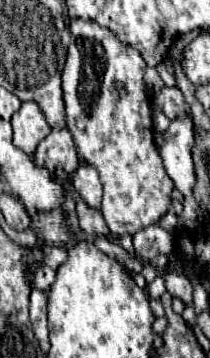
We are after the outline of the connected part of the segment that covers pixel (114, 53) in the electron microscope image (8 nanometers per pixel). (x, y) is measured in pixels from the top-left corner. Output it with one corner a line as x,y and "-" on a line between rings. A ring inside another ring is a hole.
75,18
69,24
71,44
67,50
67,62
63,68
63,100
67,110
67,126
73,134
77,156
85,158
85,162
93,162
95,170
99,172
103,184
103,218
113,236
133,236
135,232
157,224
171,206
171,190
173,180
165,174
165,166
161,162
161,152
157,150
155,142
155,128
153,128
153,112
151,100
145,86
145,60
133,46
125,46
111,30
97,26
93,20

